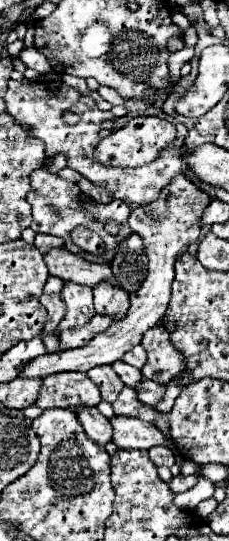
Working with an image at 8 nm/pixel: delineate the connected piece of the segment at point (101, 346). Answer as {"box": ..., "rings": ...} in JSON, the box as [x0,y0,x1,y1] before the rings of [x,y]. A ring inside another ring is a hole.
{"box":[18,175,210,379],"rings":[[[176,175],[160,193],[158,201],[150,205],[136,207],[130,213],[128,225],[132,231],[136,231],[144,239],[144,253],[148,255],[148,277],[142,283],[142,287],[130,295],[130,309],[122,319],[116,319],[104,333],[94,337],[90,343],[78,349],[66,349],[58,353],[44,353],[40,357],[34,357],[28,361],[18,377],[36,377],[42,379],[52,373],[60,371],[82,371],[86,373],[92,367],[98,365],[112,365],[114,361],[122,359],[130,347],[138,345],[142,335],[154,327],[166,313],[168,301],[170,301],[170,285],[174,279],[174,263],[178,255],[182,255],[190,243],[198,241],[200,237],[200,215],[204,207],[210,203],[210,195],[204,193],[200,187],[196,187],[186,175]]]}

